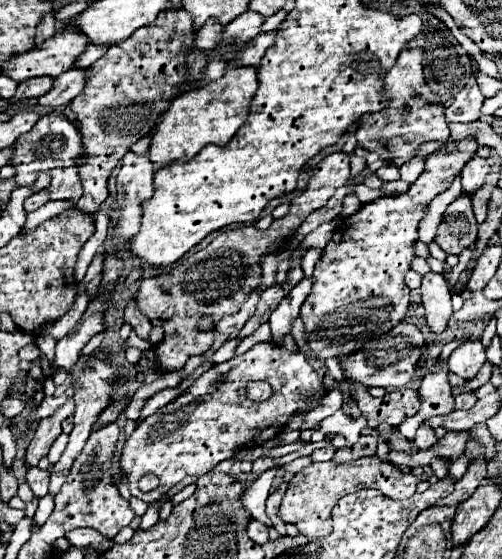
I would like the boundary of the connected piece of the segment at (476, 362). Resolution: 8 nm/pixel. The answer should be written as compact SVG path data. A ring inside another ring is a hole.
M465 340L457 350L451 352L447 362L451 372L455 372L457 376L475 378L485 362L485 348L481 340Z

